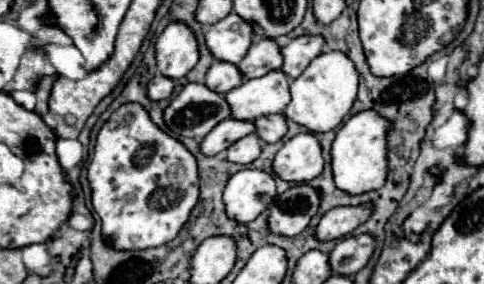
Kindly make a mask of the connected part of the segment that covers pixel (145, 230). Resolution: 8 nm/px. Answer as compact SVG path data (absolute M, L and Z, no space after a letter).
M136 102L122 104L100 128L94 158L88 166L88 180L92 188L94 210L102 218L102 234L118 250L152 248L174 240L180 228L186 224L200 194L198 164L192 152L180 140L158 128L152 122L148 110Z

